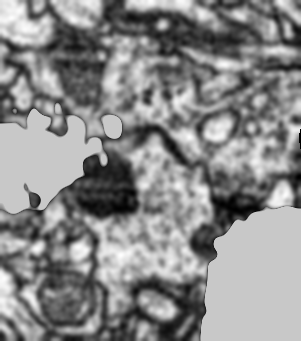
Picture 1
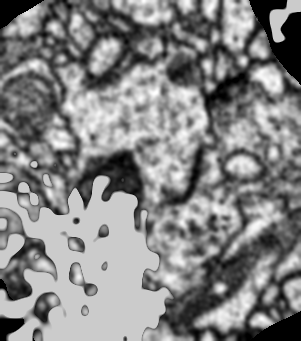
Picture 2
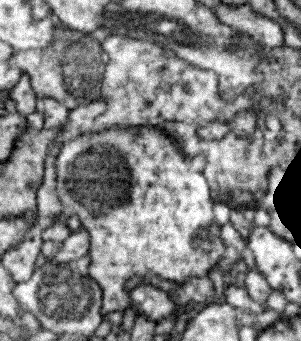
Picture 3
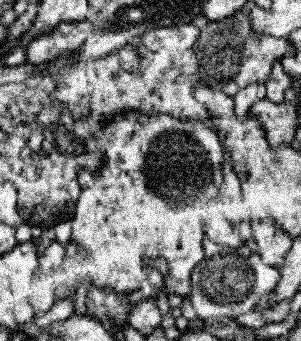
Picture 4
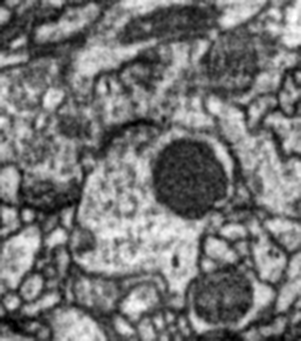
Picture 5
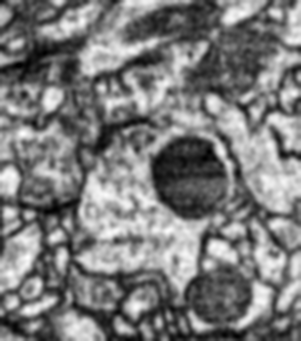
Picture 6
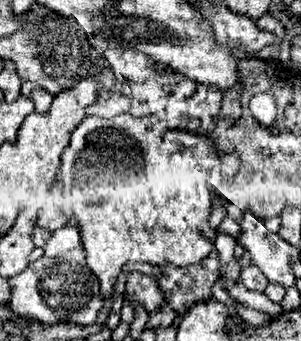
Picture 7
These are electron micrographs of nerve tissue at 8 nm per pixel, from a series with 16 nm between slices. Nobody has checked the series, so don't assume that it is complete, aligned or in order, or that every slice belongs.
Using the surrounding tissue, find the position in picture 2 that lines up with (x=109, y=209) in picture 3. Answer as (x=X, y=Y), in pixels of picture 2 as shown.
(x=106, y=158)

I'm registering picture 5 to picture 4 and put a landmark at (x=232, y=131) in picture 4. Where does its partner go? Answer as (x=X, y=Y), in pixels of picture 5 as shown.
(x=244, y=143)

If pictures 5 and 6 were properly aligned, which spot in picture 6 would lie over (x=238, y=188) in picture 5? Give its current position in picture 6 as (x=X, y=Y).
(x=238, y=188)

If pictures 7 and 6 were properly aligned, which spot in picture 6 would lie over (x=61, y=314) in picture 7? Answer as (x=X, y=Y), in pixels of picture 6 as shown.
(x=224, y=323)

